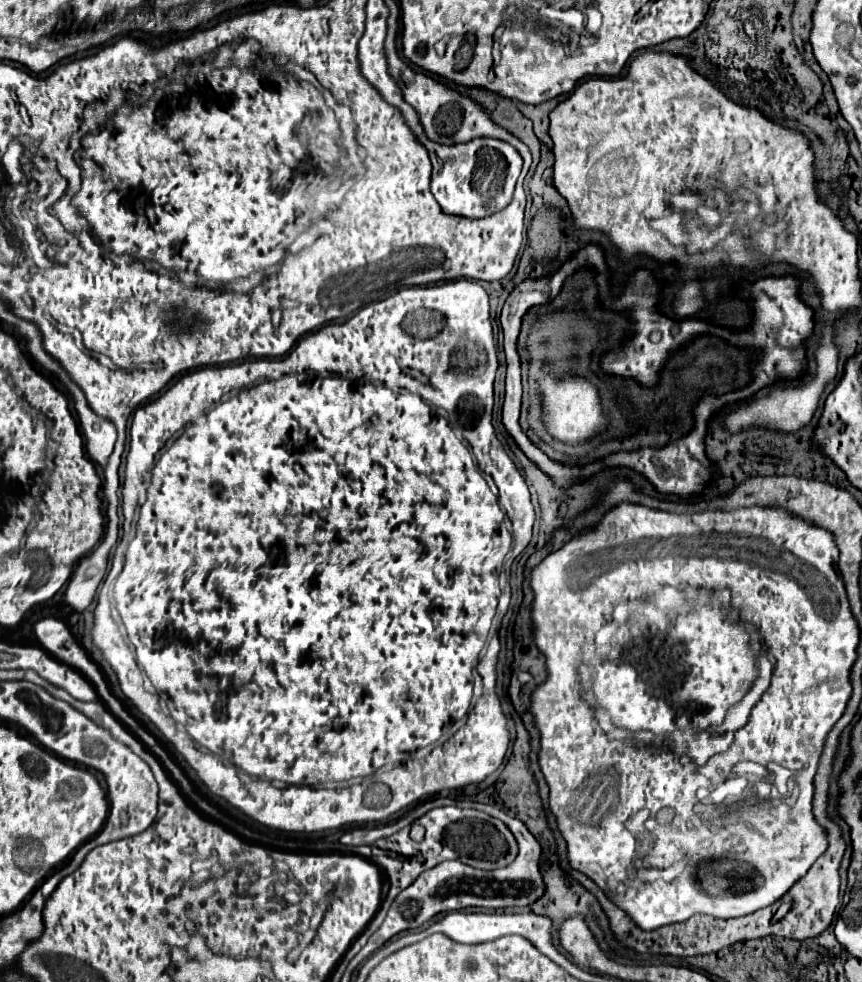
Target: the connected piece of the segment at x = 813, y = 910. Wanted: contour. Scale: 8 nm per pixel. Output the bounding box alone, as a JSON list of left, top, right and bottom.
[720,754,846,942]

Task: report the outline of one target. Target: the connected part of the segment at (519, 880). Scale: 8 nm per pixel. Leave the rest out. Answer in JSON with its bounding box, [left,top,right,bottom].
[352,802,546,966]

